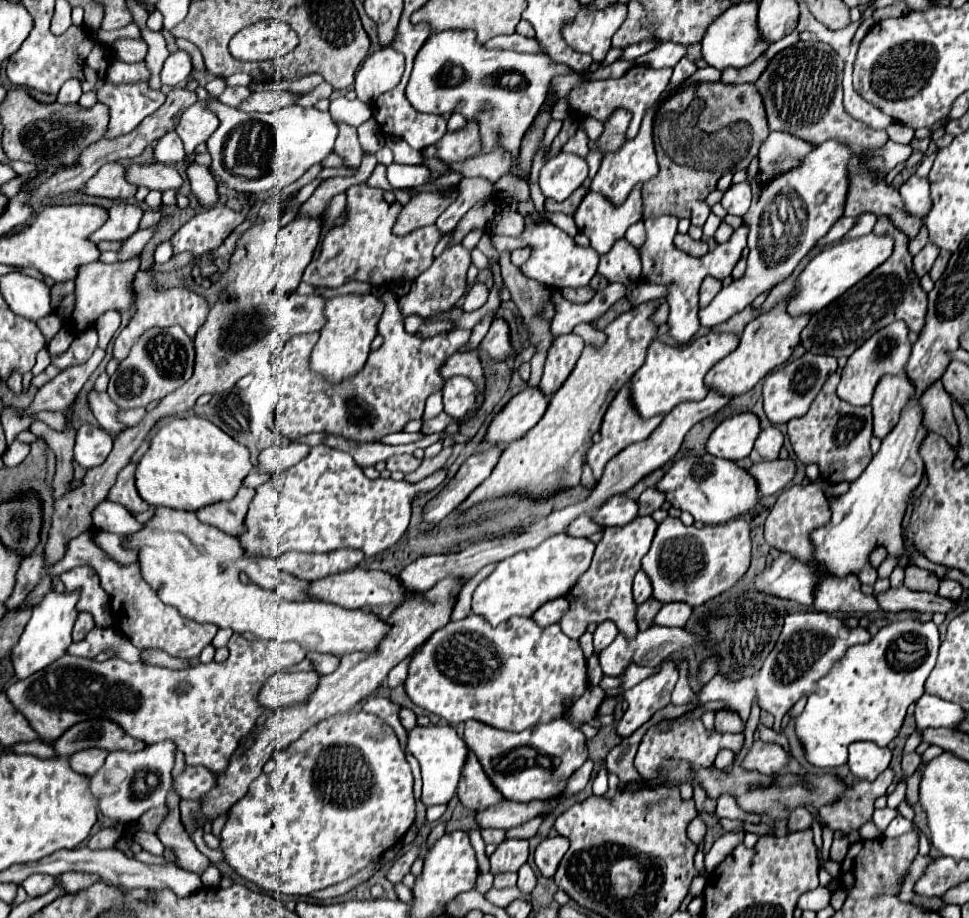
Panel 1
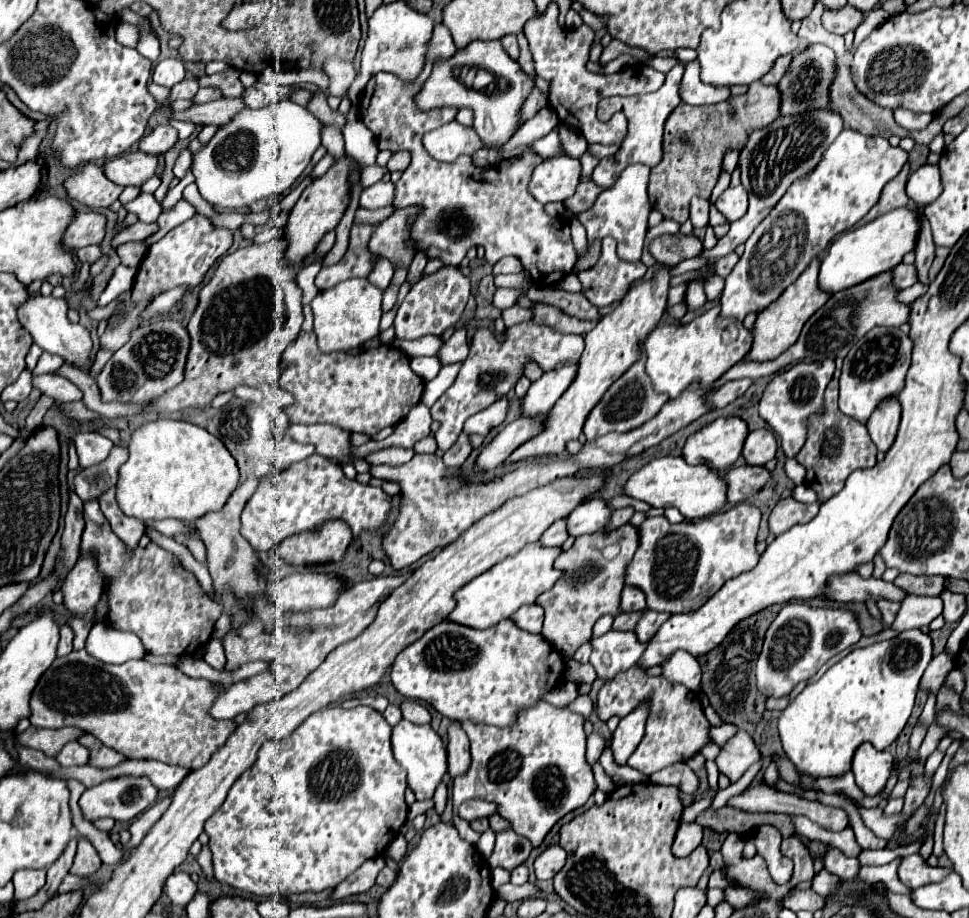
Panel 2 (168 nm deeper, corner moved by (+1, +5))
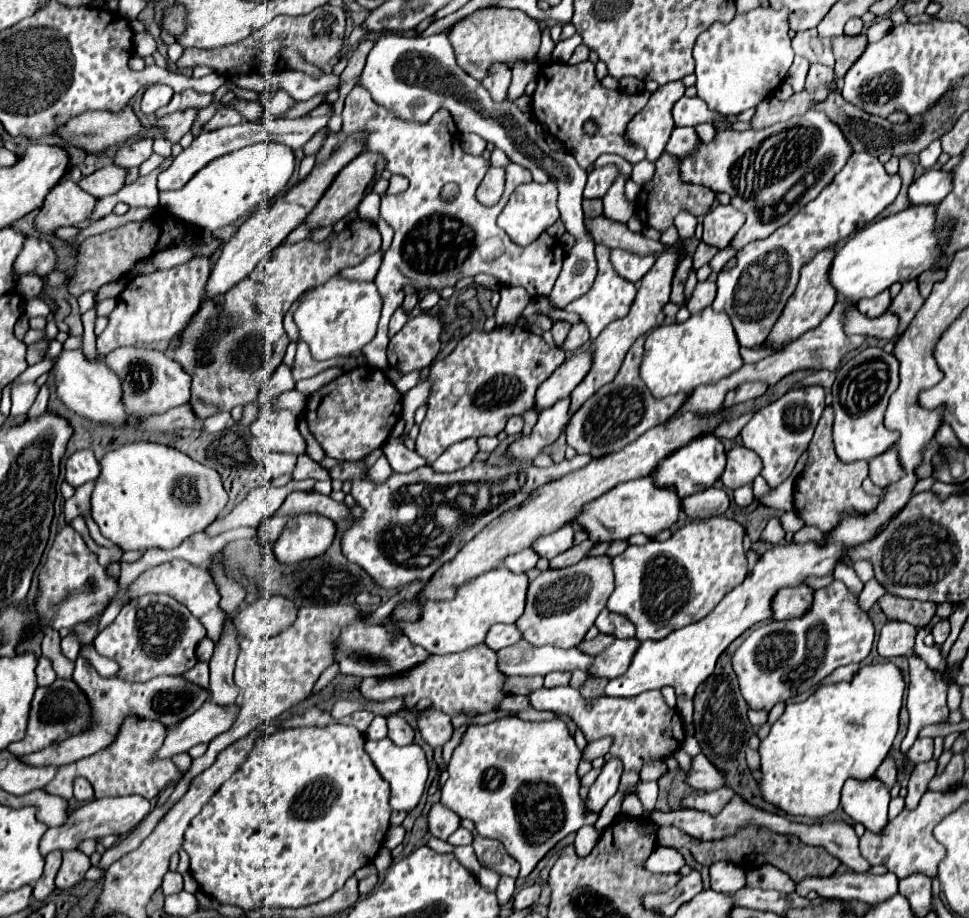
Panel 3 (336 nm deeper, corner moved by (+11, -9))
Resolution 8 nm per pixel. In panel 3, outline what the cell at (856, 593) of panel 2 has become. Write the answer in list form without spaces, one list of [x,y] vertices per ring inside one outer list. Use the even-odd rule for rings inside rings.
[[[806,585],[784,587],[772,597],[772,619],[786,621],[804,615],[812,603],[812,589]]]

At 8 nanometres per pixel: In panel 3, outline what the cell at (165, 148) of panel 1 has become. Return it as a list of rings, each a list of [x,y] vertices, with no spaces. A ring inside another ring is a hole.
[[[136,139],[132,143],[124,143],[116,155],[114,155],[114,163],[118,167],[130,169],[130,167],[138,167],[140,163],[144,163],[144,159],[148,159],[152,155],[152,139]]]

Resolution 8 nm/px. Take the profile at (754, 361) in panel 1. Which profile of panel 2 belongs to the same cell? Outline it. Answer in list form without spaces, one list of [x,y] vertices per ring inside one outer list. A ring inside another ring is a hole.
[[[814,259],[806,271],[782,291],[782,297],[778,297],[776,301],[772,301],[768,307],[764,307],[758,317],[756,323],[752,327],[752,349],[750,353],[746,353],[744,361],[770,361],[776,359],[780,353],[784,353],[800,335],[802,325],[810,319],[810,315],[814,315],[826,301],[828,301],[828,293],[818,289],[818,265],[820,259]]]

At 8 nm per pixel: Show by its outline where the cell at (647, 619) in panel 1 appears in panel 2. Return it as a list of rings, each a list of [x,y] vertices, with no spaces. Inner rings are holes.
[[[644,611],[620,613],[620,615],[614,619],[614,627],[612,627],[612,629],[620,629],[620,631],[632,631],[632,629],[636,629],[642,613],[644,613]]]

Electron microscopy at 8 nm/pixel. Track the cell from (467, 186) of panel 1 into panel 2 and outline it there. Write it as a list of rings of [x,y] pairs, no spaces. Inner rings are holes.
[[[422,249],[420,253],[416,253],[416,257],[414,257],[414,261],[412,261],[410,269],[408,269],[408,279],[410,279],[412,283],[418,281],[418,277],[422,275],[422,271],[424,271],[424,267],[426,267],[426,263],[428,263],[428,255],[426,255],[426,251]]]

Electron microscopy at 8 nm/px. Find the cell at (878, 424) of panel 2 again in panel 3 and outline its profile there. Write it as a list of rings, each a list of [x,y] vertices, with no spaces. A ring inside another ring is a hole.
[[[890,447],[884,455],[878,455],[870,463],[870,479],[876,487],[888,487],[904,477],[904,469],[898,459],[898,451]]]

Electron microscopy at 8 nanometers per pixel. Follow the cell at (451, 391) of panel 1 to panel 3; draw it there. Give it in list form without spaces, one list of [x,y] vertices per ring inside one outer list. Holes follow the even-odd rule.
[[[502,325],[494,331],[470,331],[460,339],[452,353],[438,357],[430,365],[432,387],[426,403],[428,411],[416,437],[416,453],[428,463],[434,463],[452,443],[464,441],[468,437],[496,437],[500,431],[504,431],[510,417],[524,415],[528,409],[536,409],[536,389],[564,363],[564,359],[564,349],[548,345],[540,335],[534,335],[520,325]]]

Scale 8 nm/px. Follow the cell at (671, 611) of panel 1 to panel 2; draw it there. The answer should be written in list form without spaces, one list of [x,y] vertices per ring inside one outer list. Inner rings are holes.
[[[648,609],[648,611],[642,615],[642,619],[638,621],[638,625],[636,625],[638,637],[642,637],[644,641],[652,639],[652,637],[656,635],[656,631],[660,629],[660,625],[662,625],[668,617],[670,617],[670,613],[658,613],[658,611],[650,611],[650,609]]]

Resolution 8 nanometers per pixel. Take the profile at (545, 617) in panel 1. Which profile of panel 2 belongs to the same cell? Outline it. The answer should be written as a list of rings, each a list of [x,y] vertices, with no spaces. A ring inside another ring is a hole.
[[[532,603],[532,605],[520,607],[514,613],[512,621],[516,625],[520,625],[520,629],[526,629],[530,633],[538,633],[542,629],[542,617],[544,617],[544,609],[538,603]]]

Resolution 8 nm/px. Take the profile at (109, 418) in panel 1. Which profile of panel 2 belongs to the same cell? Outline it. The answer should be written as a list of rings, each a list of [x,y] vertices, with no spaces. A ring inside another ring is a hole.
[[[34,375],[34,387],[60,403],[82,399],[82,391],[72,381],[60,375]]]

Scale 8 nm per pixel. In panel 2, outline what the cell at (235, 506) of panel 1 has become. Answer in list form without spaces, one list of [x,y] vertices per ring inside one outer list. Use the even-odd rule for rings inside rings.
[[[248,477],[244,483],[240,483],[234,489],[228,503],[220,511],[206,513],[206,517],[200,517],[198,521],[194,521],[200,531],[200,539],[204,541],[206,551],[208,551],[208,571],[212,575],[214,587],[224,593],[222,607],[224,607],[224,613],[232,621],[232,629],[240,629],[248,617],[246,597],[256,595],[256,593],[264,595],[264,581],[256,573],[260,559],[258,559],[256,551],[252,549],[252,545],[240,533],[240,513],[244,509],[244,503],[250,499],[250,495],[254,493],[256,487],[258,487],[258,479]]]

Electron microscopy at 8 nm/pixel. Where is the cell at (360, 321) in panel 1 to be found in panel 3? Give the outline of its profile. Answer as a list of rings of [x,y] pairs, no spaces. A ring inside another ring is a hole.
[[[334,275],[300,299],[300,305],[294,311],[294,323],[300,329],[300,339],[308,343],[312,357],[316,361],[326,361],[332,357],[358,355],[360,349],[376,335],[380,309],[382,297],[374,281],[350,281]]]

